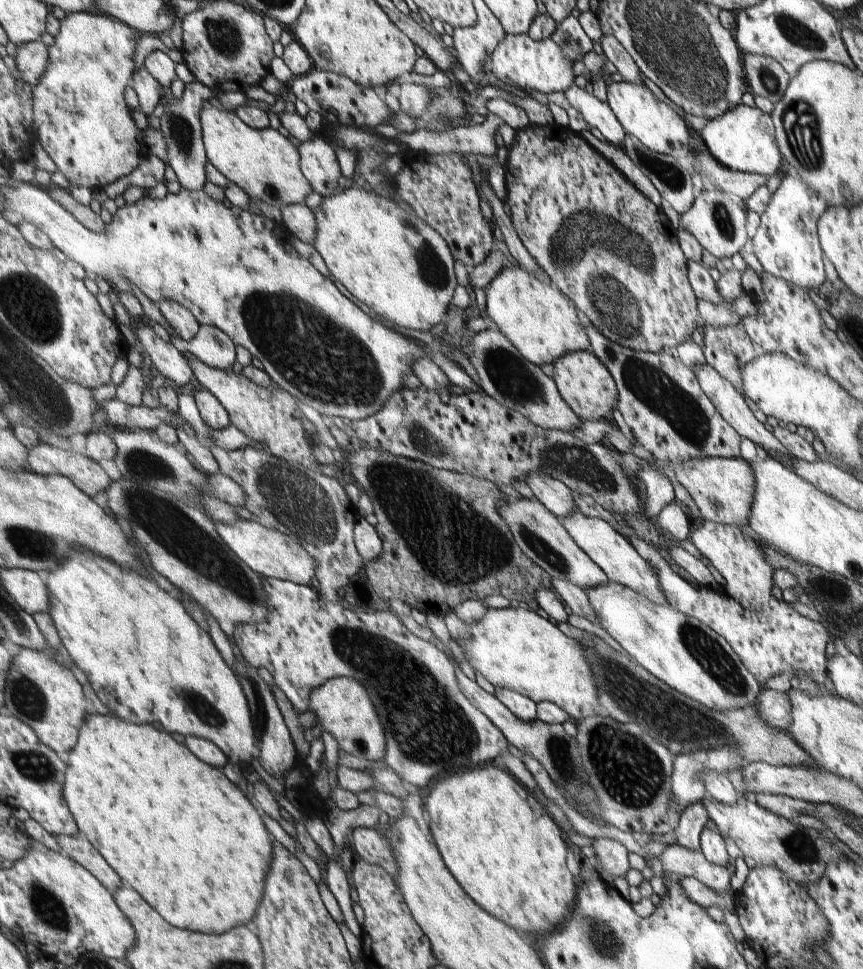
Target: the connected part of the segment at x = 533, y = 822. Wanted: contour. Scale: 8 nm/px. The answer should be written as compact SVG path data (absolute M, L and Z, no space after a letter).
M485 762L445 774L441 780L437 778L437 782L433 780L429 784L425 794L425 810L431 816L431 830L437 850L469 898L491 916L515 928L519 934L547 934L553 924L571 912L569 908L577 896L577 880L565 866L567 848L561 840L561 828L549 816L545 806L531 794L531 790L511 776L513 774L499 762Z

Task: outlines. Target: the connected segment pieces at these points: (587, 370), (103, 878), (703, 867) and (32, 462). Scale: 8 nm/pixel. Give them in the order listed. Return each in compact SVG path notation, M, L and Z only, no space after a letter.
M589 350L563 354L551 364L551 370L553 370L551 378L561 398L579 420L591 422L591 420L605 420L611 416L611 408L613 404L617 404L617 386L611 374L607 372L605 364L601 364L601 360L597 360L595 354L591 354Z
M85 834L55 836L55 840L67 858L73 858L77 864L85 866L111 894L123 884L115 870L105 862L105 858L89 844Z
M667 846L661 856L657 856L661 862L665 876L671 878L697 878L701 884L705 884L709 890L713 890L719 898L725 894L725 888L729 886L729 874L725 868L713 866L707 862L701 850L693 852L681 846Z
M39 442L27 450L27 470L41 476L65 476L87 496L105 492L109 478L89 456L71 452L67 446L53 446Z

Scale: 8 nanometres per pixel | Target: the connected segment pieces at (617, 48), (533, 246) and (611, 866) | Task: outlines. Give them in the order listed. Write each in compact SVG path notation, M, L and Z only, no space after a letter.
M601 36L601 48L603 48L603 56L617 68L617 72L621 74L623 82L629 84L637 84L637 86L645 86L641 82L641 70L637 68L637 64L633 62L633 58L627 54L627 50L615 40L615 36Z
M555 122L551 126L535 126L529 124L523 130L515 132L515 140L511 148L507 150L507 160L505 160L505 190L507 190L507 204L511 210L511 224L527 248L527 252L533 256L533 260L543 268L543 272L551 278L551 284L571 300L571 304L577 308L579 316L585 316L595 330L599 330L607 340L621 344L629 350L637 352L653 352L659 354L669 348L677 348L679 344L687 342L691 338L693 330L701 330L701 320L697 314L697 298L693 296L687 280L687 258L683 250L679 248L677 240L677 230L671 228L669 220L665 218L663 210L655 206L647 196L643 196L605 156L601 156L583 136L581 132L573 132L569 126L557 126Z
M599 838L593 842L593 850L595 850L595 858L599 862L597 874L601 880L613 884L611 880L615 876L625 876L625 872L629 870L625 846L621 846L615 840L609 840L609 838Z

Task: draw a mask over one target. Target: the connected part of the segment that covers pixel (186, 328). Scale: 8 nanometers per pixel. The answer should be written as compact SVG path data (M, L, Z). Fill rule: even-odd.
M159 300L155 302L163 314L163 318L167 320L167 324L173 328L173 332L177 334L179 342L189 342L193 340L193 336L199 330L199 322L197 318L181 304L173 302L173 300Z

